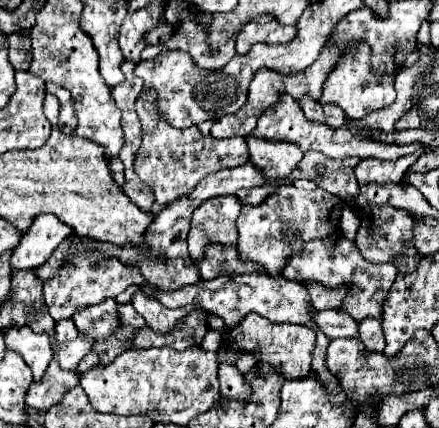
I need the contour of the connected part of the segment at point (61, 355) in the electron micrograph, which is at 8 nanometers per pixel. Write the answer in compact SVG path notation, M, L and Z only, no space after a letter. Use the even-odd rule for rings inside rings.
M77 337L75 341L67 341L63 345L55 345L53 341L53 351L55 351L55 359L59 363L61 369L75 369L77 363L81 361L81 357L85 357L91 351L93 341Z

